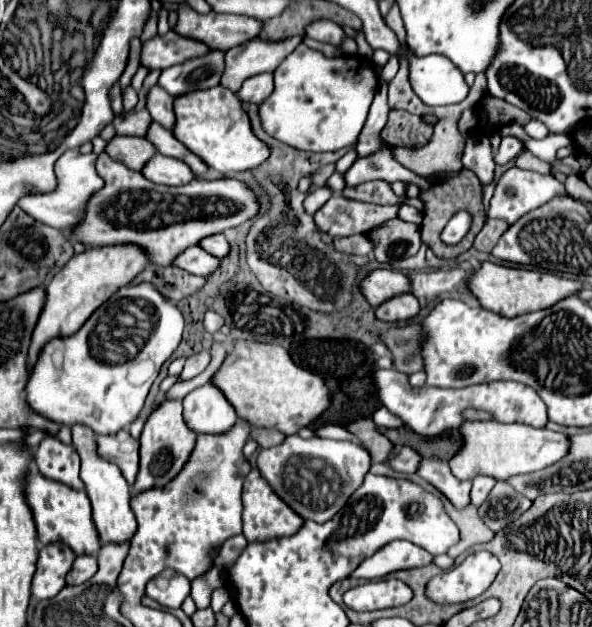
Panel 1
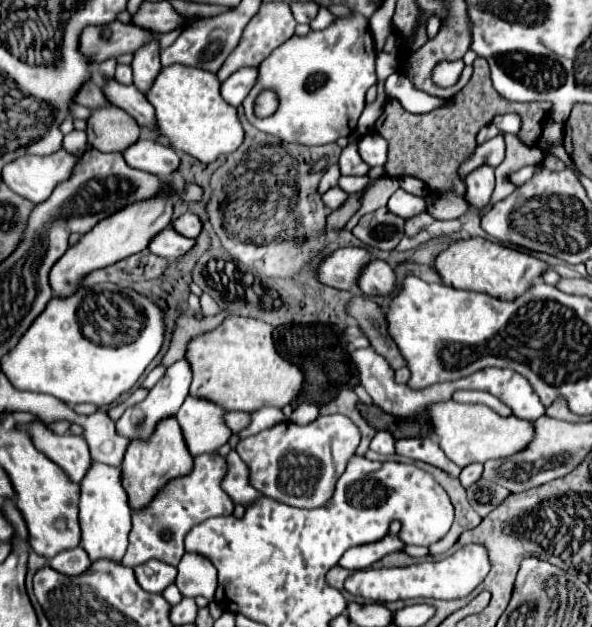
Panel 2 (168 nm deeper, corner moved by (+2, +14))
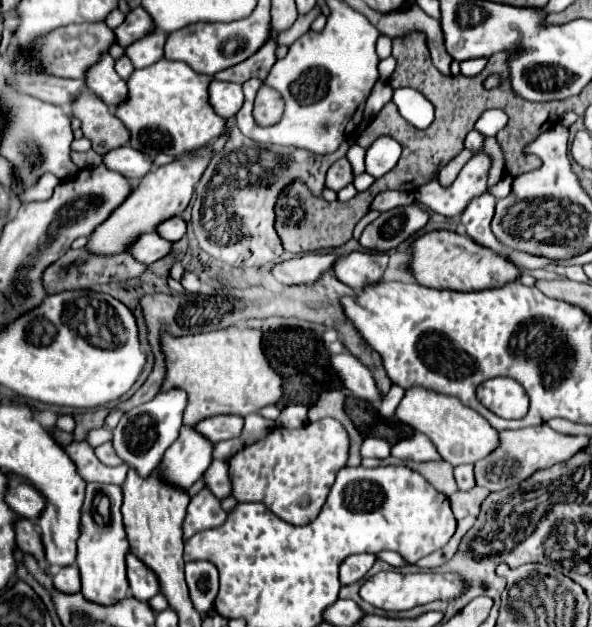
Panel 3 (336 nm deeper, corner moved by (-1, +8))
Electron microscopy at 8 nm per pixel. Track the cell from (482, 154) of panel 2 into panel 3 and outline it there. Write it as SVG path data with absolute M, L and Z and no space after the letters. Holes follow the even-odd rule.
M478 152L474 154L466 166L460 170L458 178L450 188L442 188L438 180L432 180L416 190L416 200L430 206L434 212L444 216L460 216L466 204L488 190L488 172L492 160L488 154Z

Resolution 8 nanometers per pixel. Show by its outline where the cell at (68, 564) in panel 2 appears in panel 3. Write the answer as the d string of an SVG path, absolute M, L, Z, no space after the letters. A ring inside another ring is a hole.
M64 566L60 568L54 576L52 582L56 586L56 590L60 592L78 592L80 590L80 580L78 580L78 568L76 566Z

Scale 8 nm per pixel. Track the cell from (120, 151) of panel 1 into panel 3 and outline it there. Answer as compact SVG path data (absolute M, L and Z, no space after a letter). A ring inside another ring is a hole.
M82 92L72 108L74 116L82 122L82 132L92 142L94 152L106 154L130 142L130 132L126 132L124 124L92 92Z

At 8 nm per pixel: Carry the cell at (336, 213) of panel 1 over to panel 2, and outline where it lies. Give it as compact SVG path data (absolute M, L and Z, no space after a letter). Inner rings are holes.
M335 186L335 188L331 188L331 190L327 190L327 192L323 194L323 202L325 202L325 206L327 206L329 210L339 208L339 204L343 204L345 200L347 200L347 192L343 192L339 186Z

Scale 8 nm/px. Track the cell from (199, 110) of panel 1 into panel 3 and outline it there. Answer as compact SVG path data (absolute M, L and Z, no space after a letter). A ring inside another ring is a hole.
M158 60L156 64L134 70L128 80L130 98L116 110L116 116L130 130L130 146L154 158L158 154L184 156L226 134L226 118L218 116L208 102L208 86L212 76L202 76L188 68L188 64Z

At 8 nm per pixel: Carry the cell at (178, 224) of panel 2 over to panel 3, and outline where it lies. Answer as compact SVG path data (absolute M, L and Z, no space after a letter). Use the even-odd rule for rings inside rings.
M174 216L158 226L158 234L170 242L182 240L186 236L186 232L188 232L188 224L180 216Z

